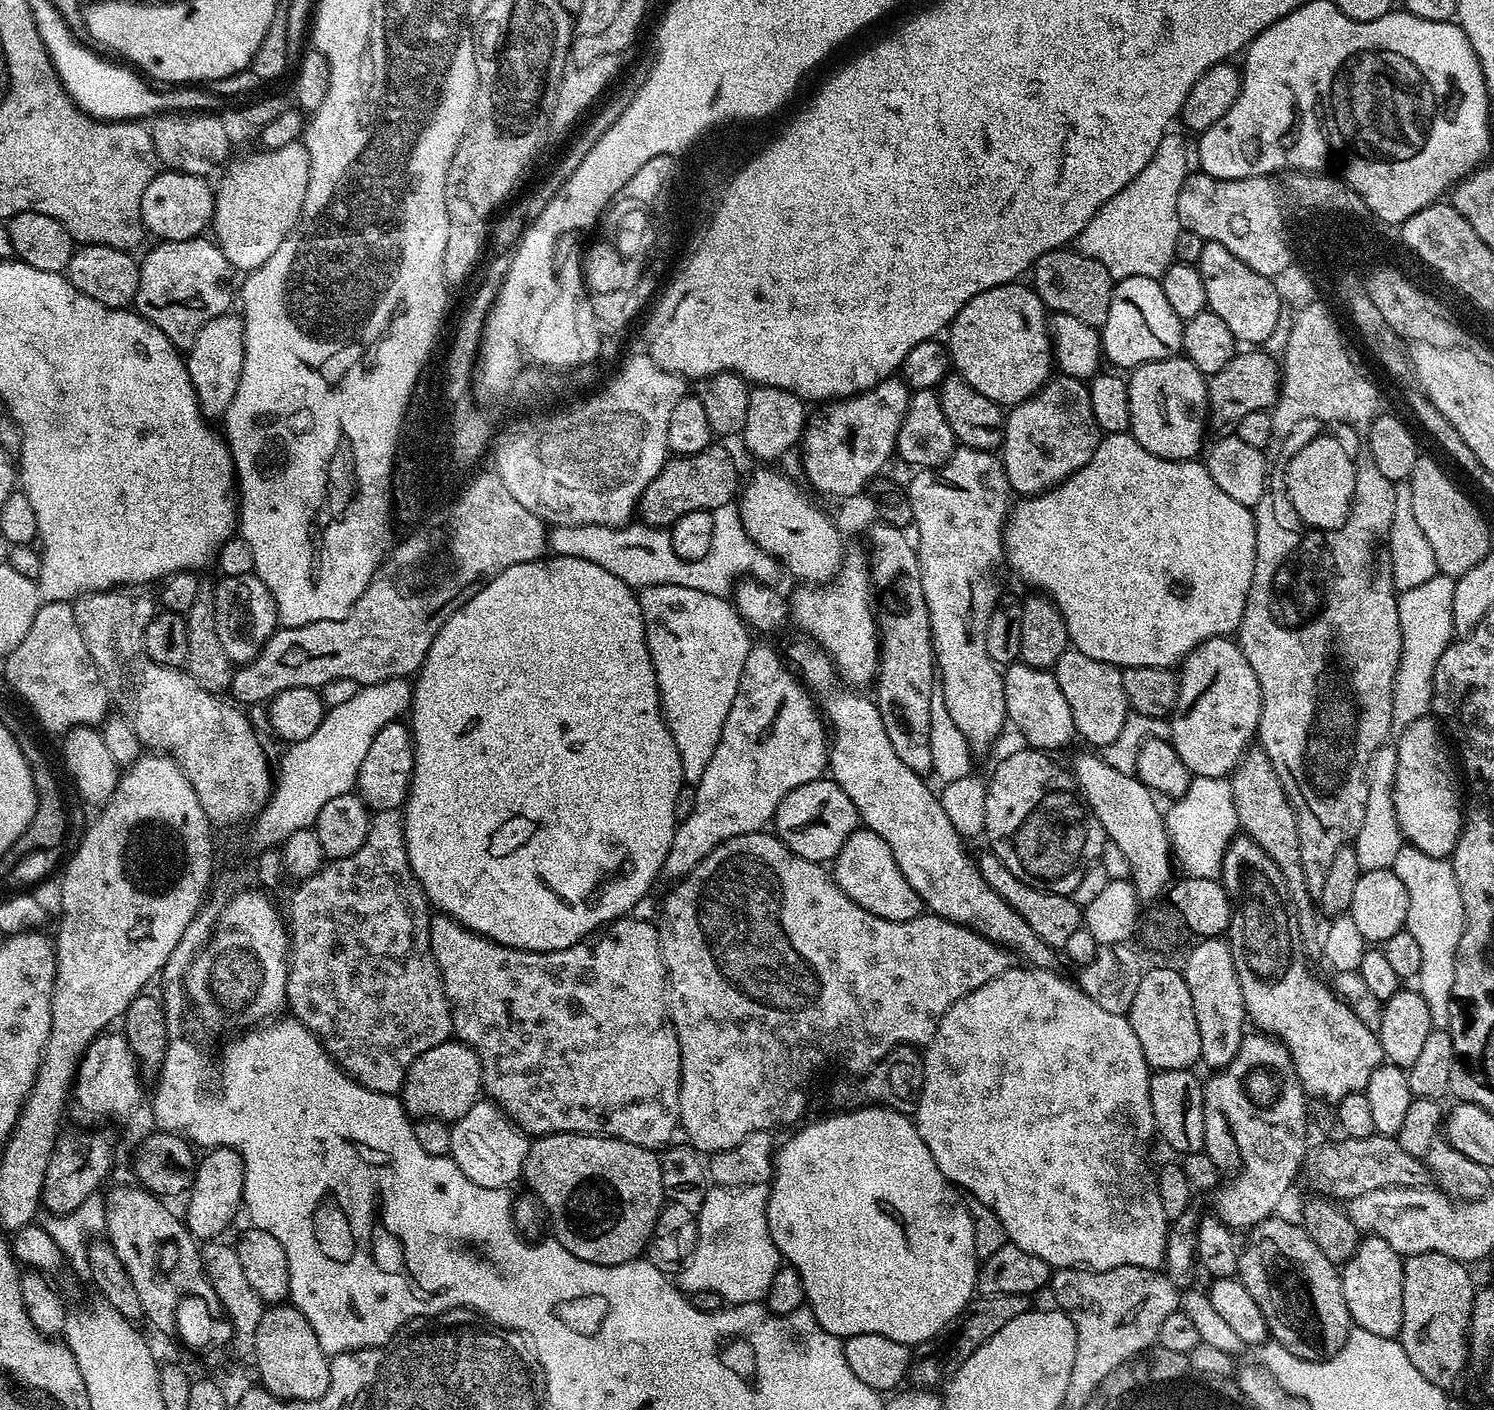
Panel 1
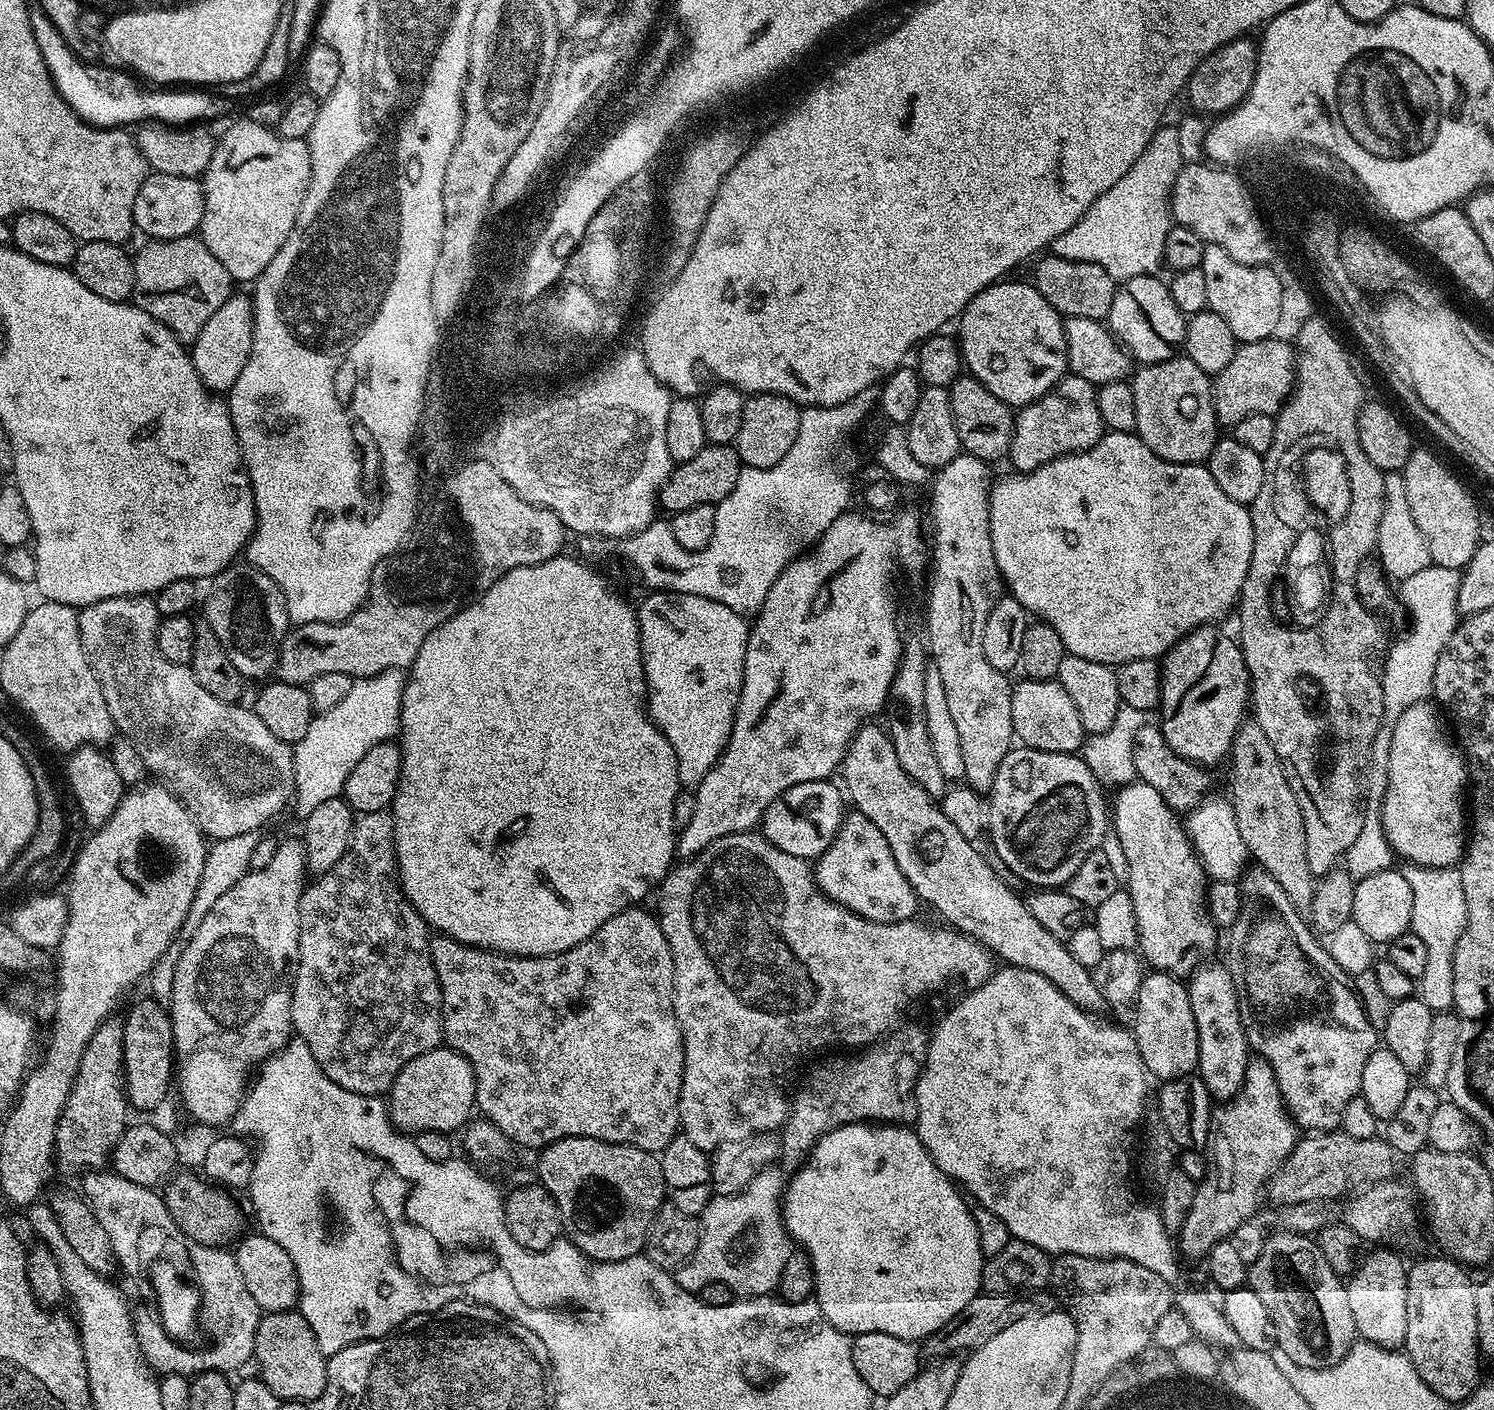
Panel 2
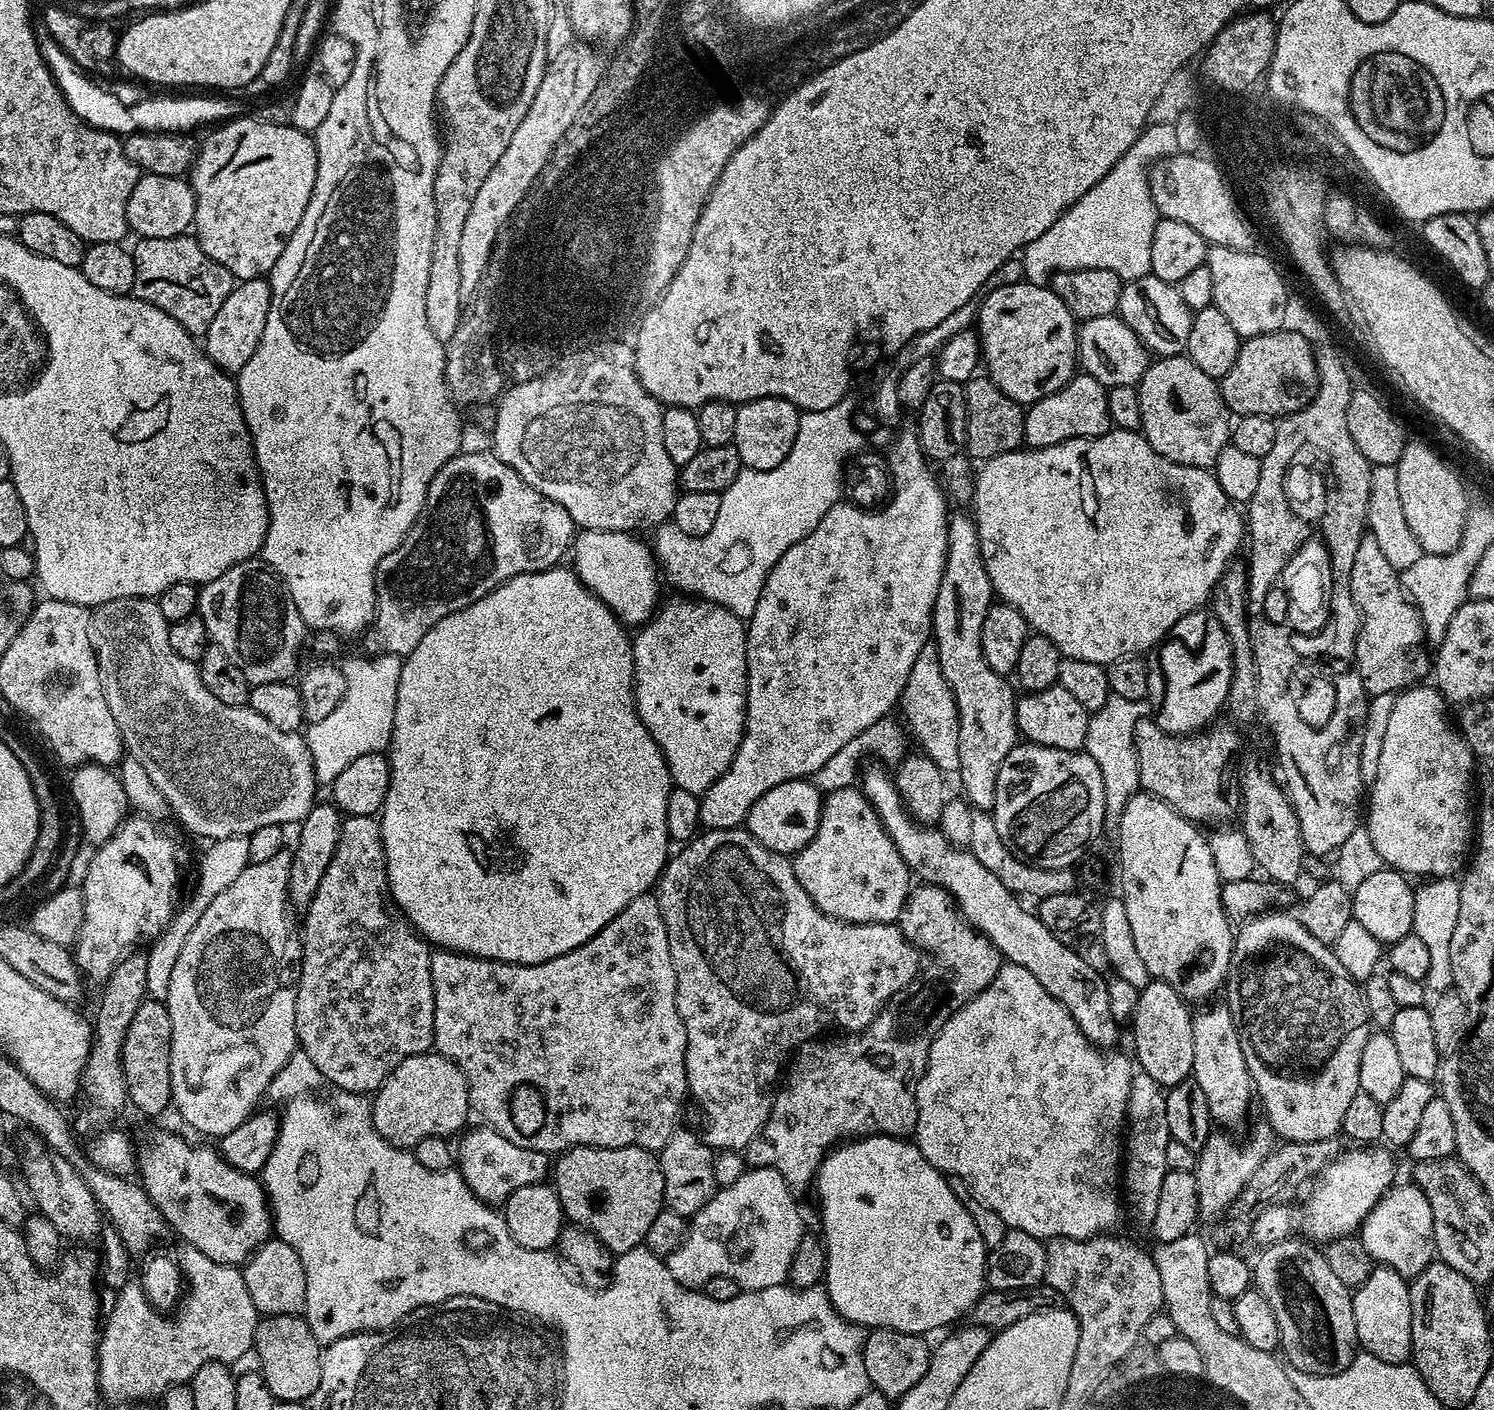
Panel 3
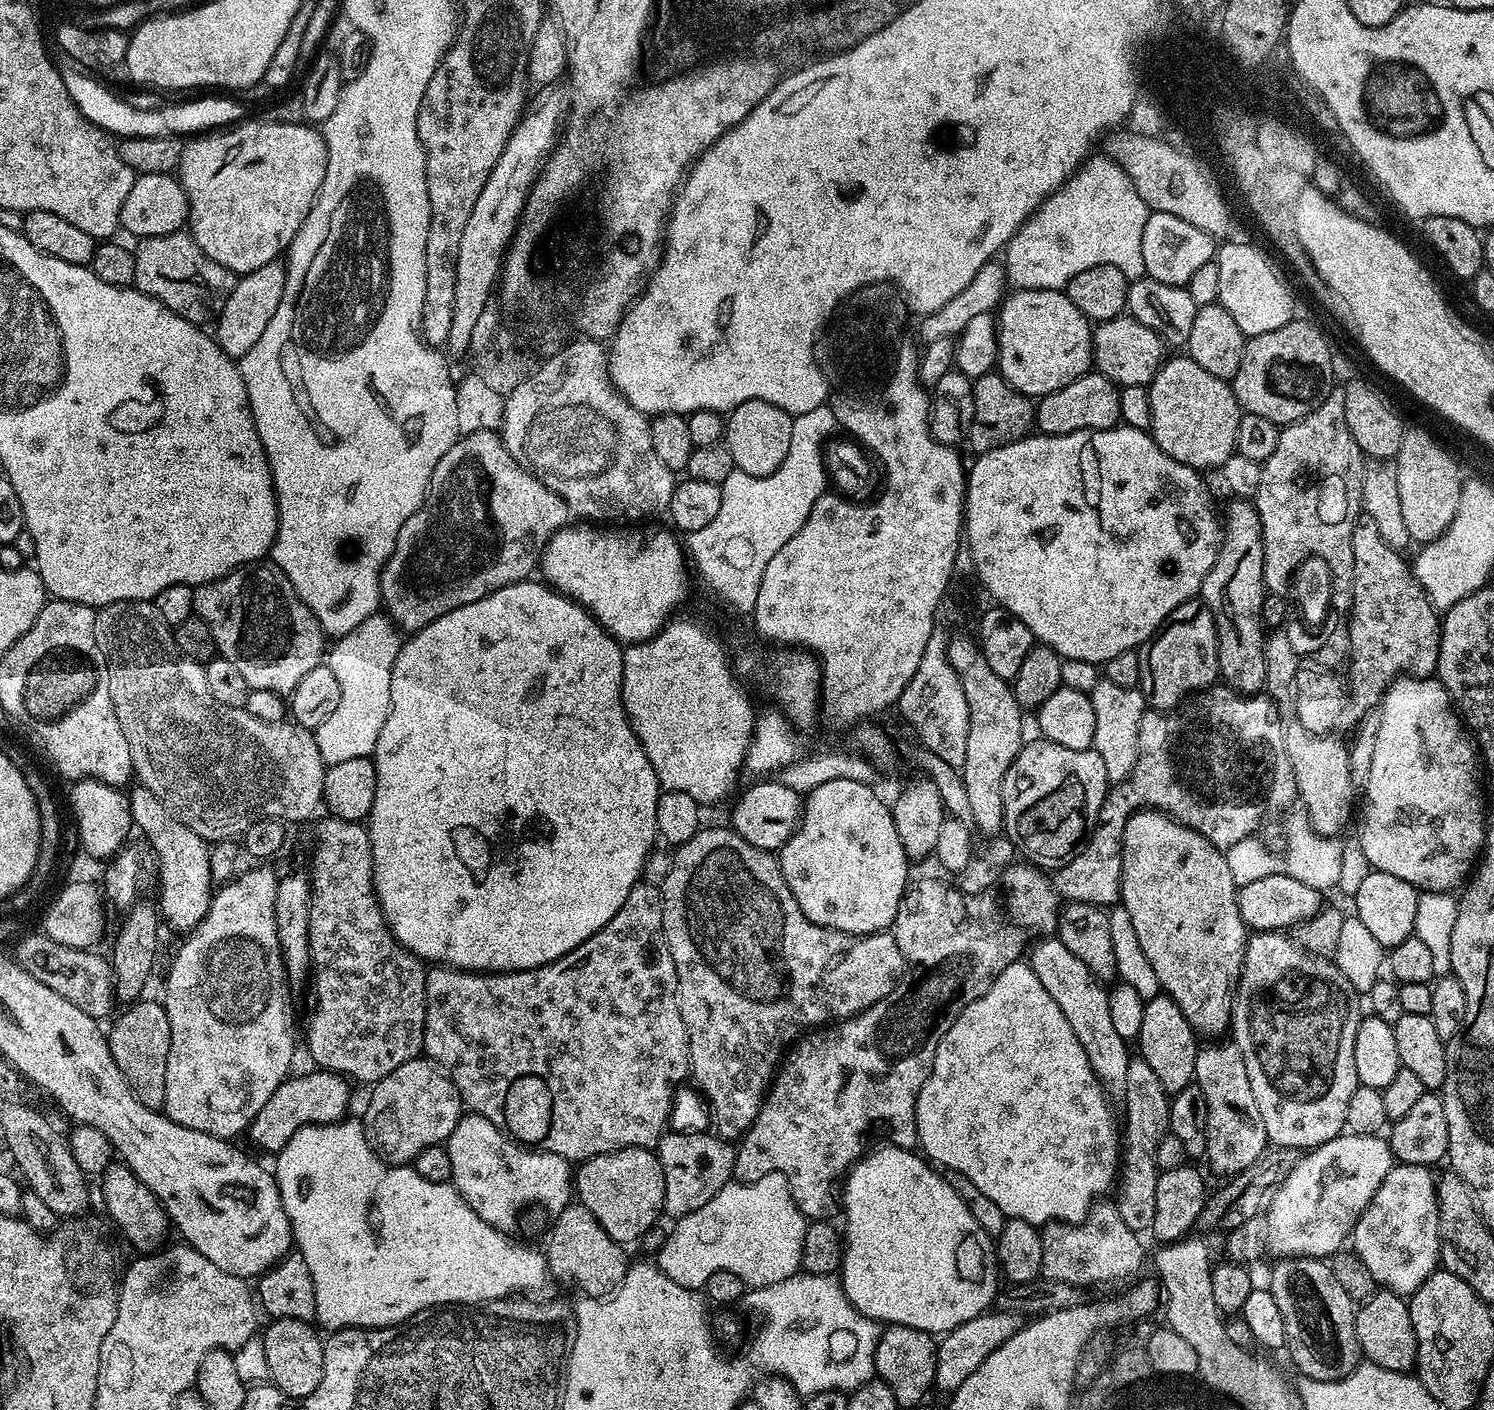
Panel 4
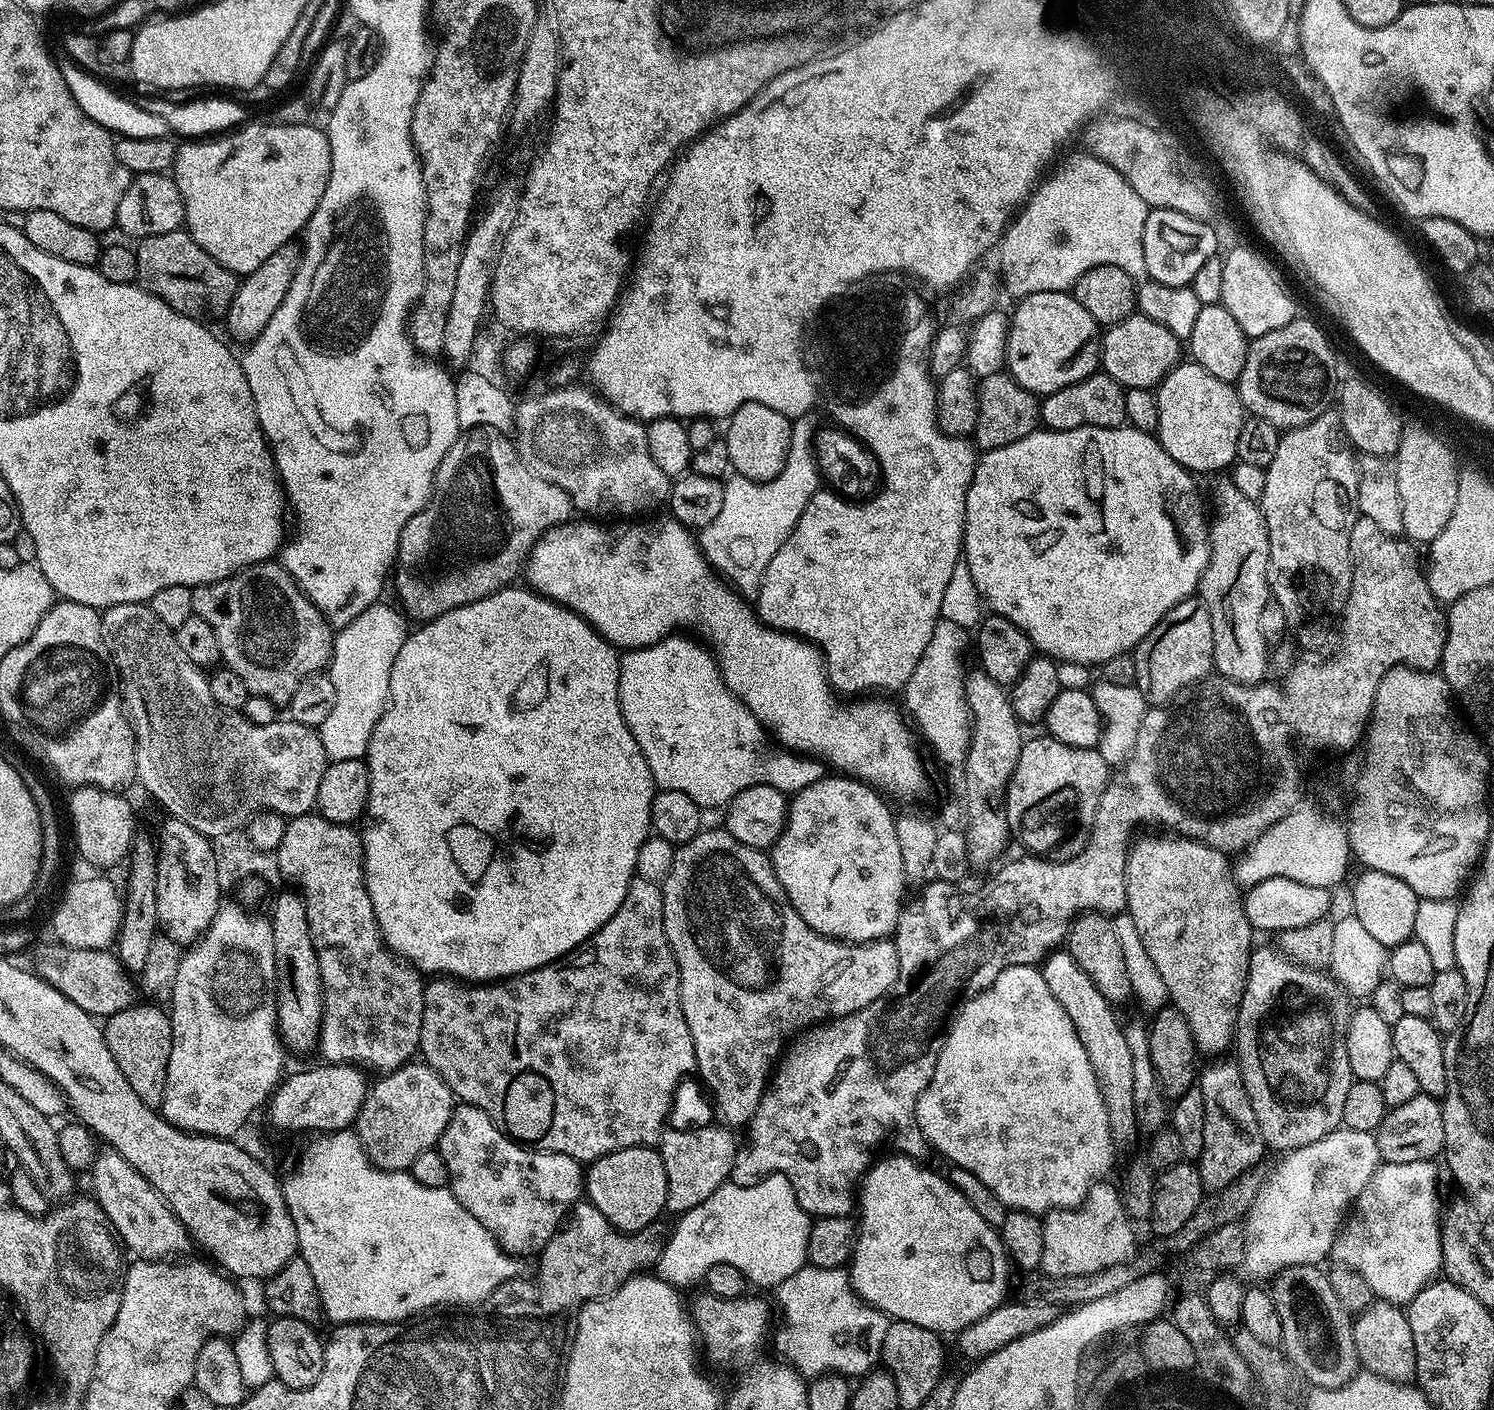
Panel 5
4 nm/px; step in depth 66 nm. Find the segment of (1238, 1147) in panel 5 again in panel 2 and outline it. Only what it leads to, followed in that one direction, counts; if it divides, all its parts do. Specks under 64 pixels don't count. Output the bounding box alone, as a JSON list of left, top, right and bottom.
[1187,963,1250,1102]

